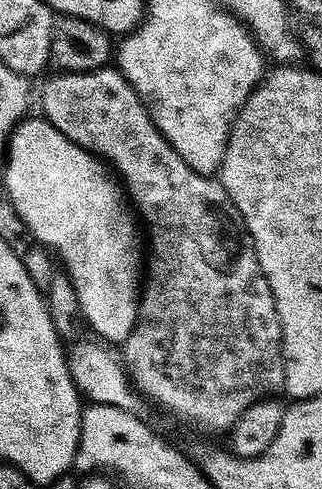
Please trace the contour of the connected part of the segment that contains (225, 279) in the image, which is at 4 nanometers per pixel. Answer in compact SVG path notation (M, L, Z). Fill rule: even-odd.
M104 67L101 69L95 69L93 72L77 72L72 73L70 71L63 71L54 74L55 77L49 80L43 89L43 111L42 116L46 118L46 121L53 125L57 131L61 131L62 135L67 136L75 144L79 144L81 148L89 153L95 154L100 161L106 163L114 172L117 174L118 180L125 183L125 194L126 199L133 206L134 212L137 214L138 220L144 225L147 224L147 235L145 231L145 280L141 285L141 292L139 294L139 314L136 319L135 326L133 326L131 334L127 337L127 340L122 342L121 349L123 349L123 355L121 354L122 364L125 366L126 372L129 374L130 380L134 383L134 386L142 393L142 391L149 397L152 397L159 405L164 405L171 413L176 413L179 417L184 417L187 421L192 421L199 429L223 429L223 431L230 430L231 426L237 423L237 419L243 412L248 409L253 403L264 399L274 398L276 395L284 392L283 384L285 383L285 365L283 364L283 336L281 335L281 323L277 319L277 307L275 306L275 300L273 299L273 291L269 291L269 283L265 279L265 275L261 271L261 263L257 263L257 251L253 247L253 239L249 235L249 231L245 227L243 222L243 216L237 211L237 207L233 203L233 199L229 199L229 195L223 190L223 186L219 184L218 180L214 176L206 173L198 173L193 171L193 167L189 167L189 163L185 163L185 159L181 159L181 155L177 155L177 151L172 147L171 144L166 141L157 131L157 127L151 122L151 117L147 113L146 107L141 103L141 99L137 95L137 91L133 91L132 85L123 77L123 74L113 67Z

